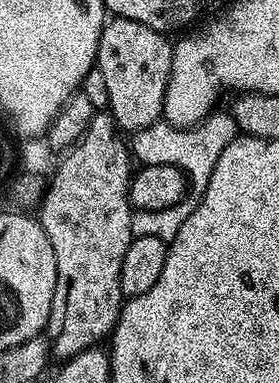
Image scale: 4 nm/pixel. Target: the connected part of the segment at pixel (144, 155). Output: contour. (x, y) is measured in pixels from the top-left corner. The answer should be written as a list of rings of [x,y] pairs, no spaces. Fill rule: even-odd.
[[[160,120],[143,130],[132,133],[129,145],[134,159],[140,165],[169,165],[185,172],[191,181],[194,191],[205,189],[219,157],[227,146],[239,134],[237,124],[206,124],[201,121],[196,125],[197,132],[192,128],[177,128]]]

